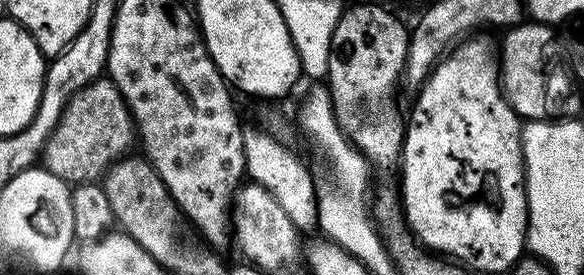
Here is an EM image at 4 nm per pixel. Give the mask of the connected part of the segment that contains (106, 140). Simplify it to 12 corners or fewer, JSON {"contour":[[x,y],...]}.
{"contour":[[98,78],[65,101],[43,167],[97,182],[134,143],[129,107]]}

